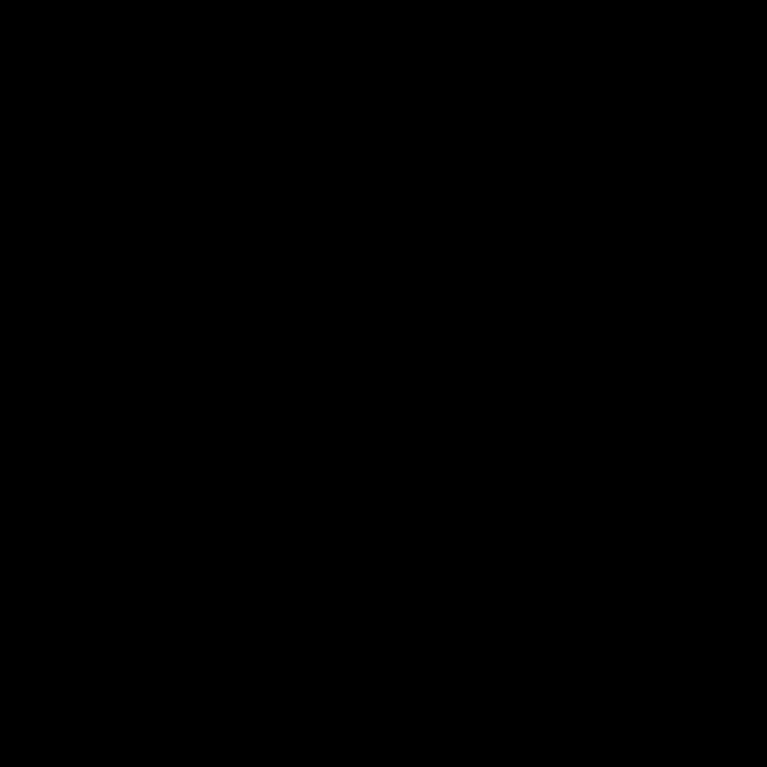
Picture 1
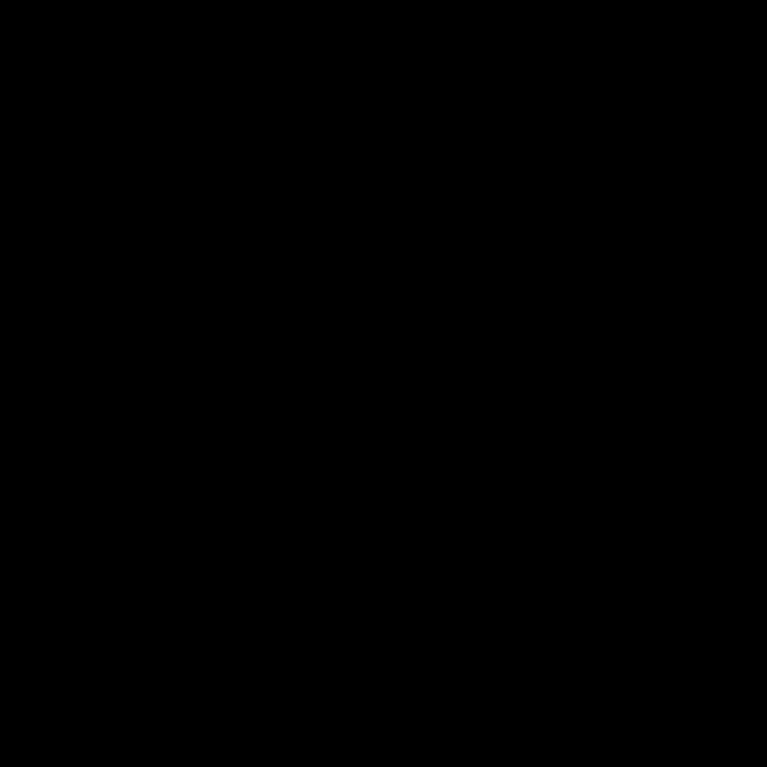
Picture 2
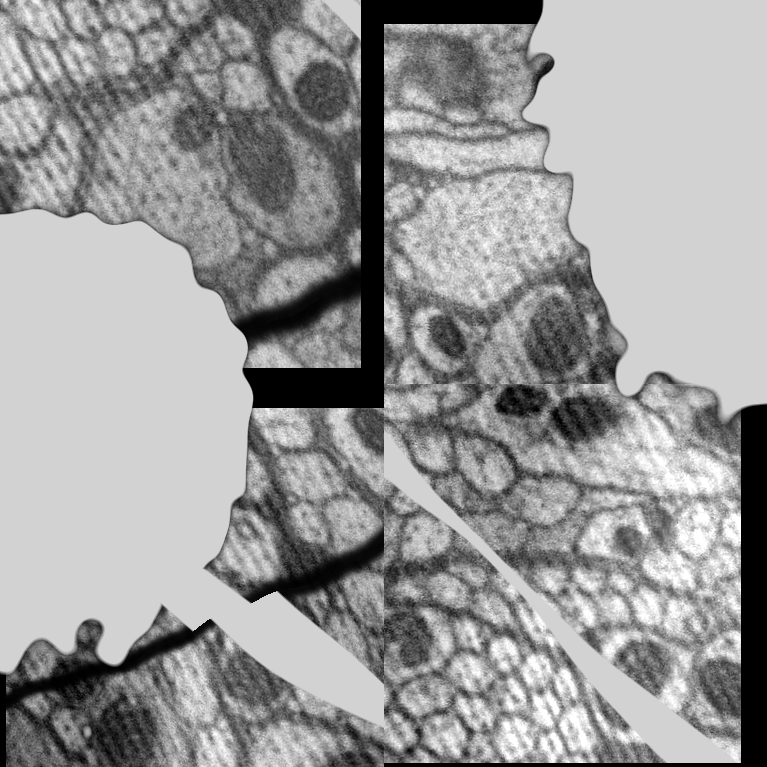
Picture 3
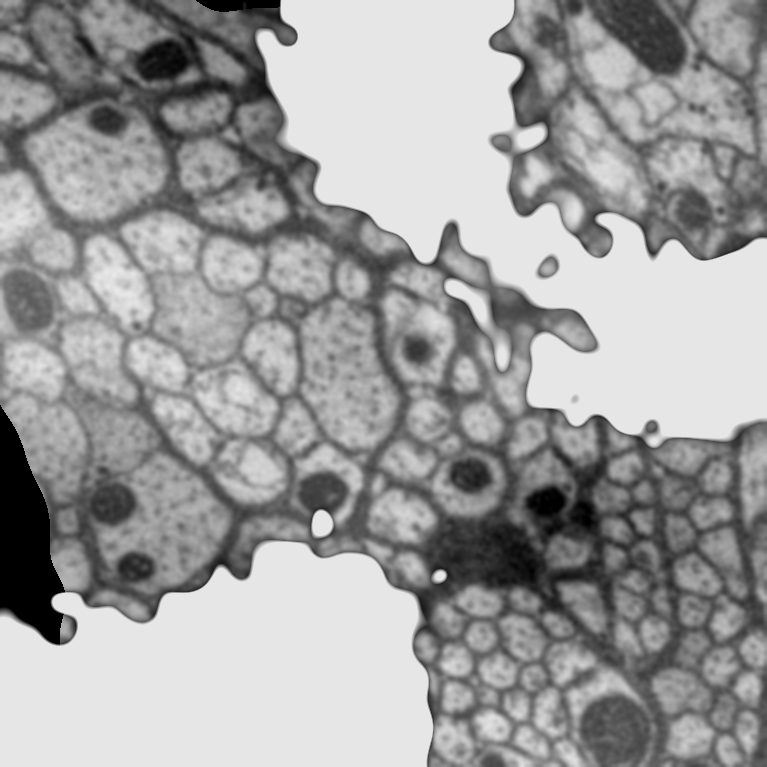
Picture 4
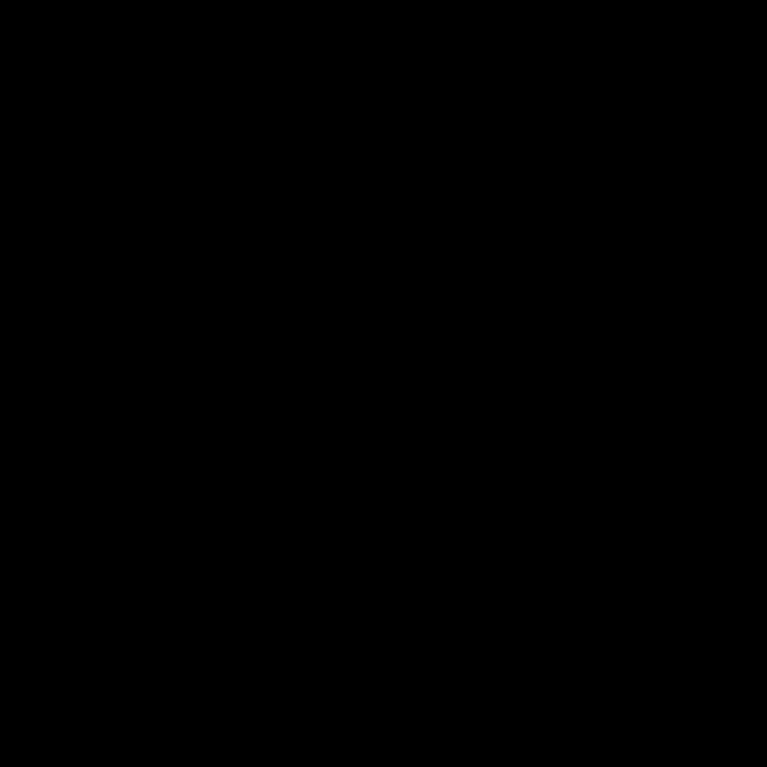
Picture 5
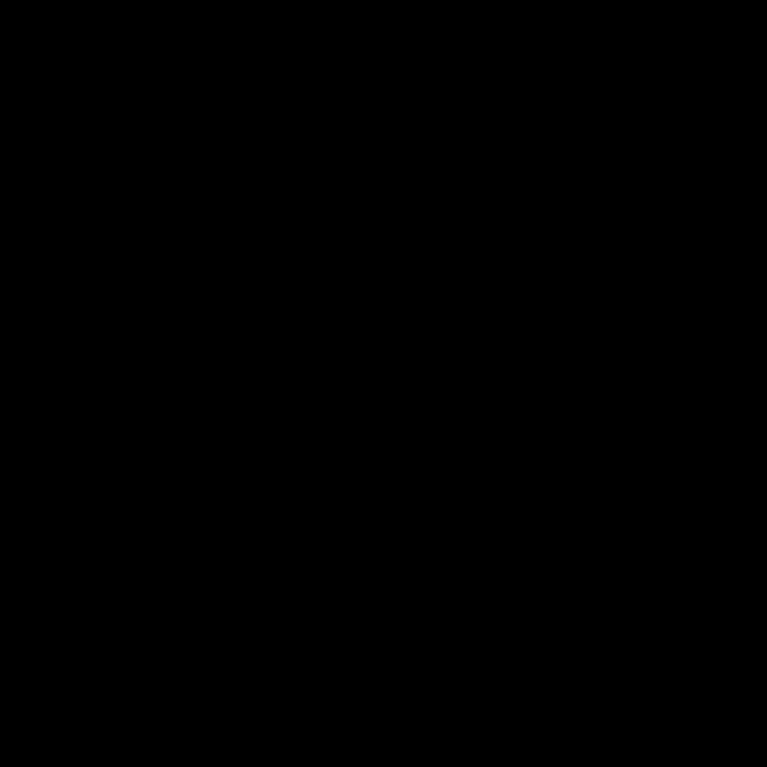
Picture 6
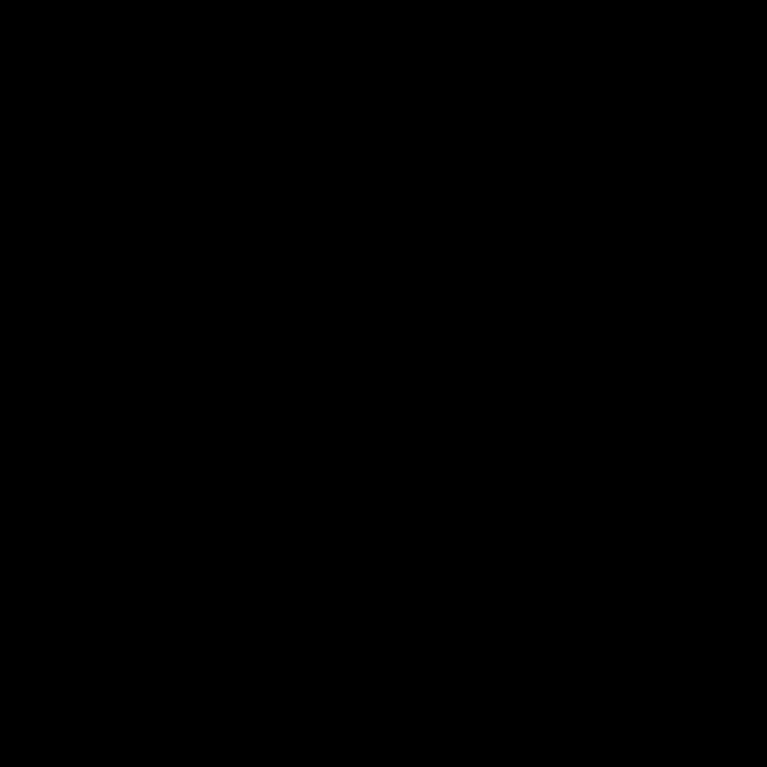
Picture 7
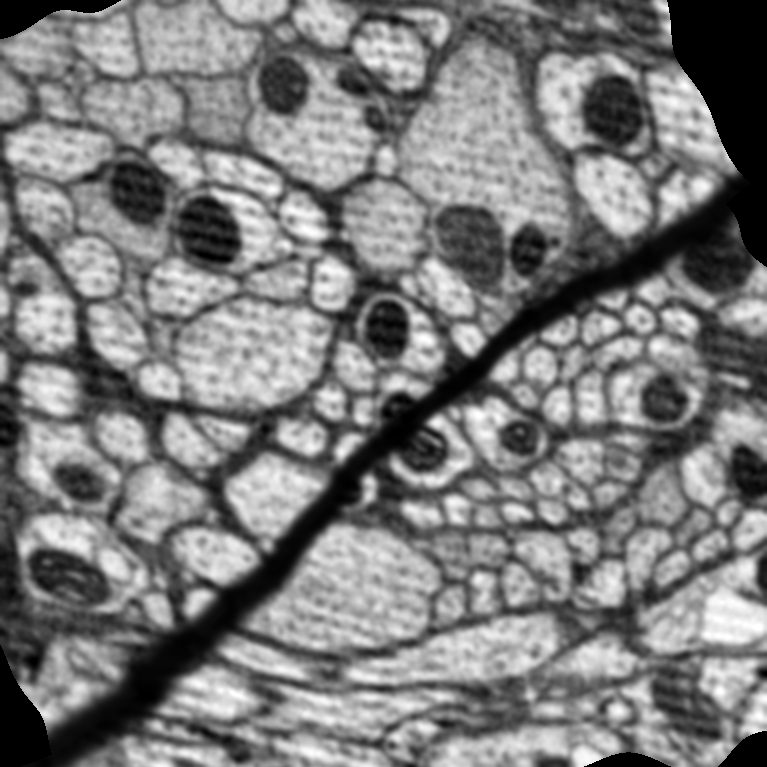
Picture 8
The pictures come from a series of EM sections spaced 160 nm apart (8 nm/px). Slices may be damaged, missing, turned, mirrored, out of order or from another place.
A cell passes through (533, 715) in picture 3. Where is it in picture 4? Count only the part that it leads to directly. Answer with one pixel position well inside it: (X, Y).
(521, 638)

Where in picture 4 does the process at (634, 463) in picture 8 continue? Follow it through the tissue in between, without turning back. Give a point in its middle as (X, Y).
(654, 633)

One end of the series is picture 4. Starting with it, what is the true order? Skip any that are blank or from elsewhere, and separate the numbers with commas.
4, 8, 3

